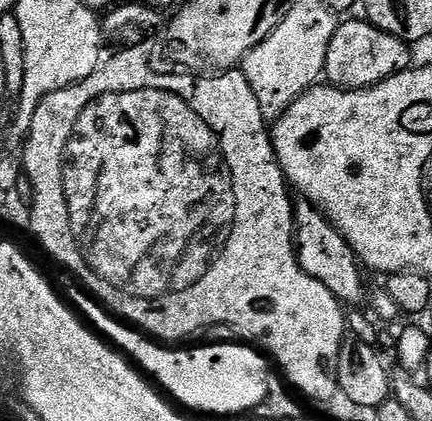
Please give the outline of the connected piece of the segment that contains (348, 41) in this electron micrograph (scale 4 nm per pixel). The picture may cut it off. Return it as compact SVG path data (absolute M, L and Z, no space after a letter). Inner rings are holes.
M365 19L343 20L328 46L325 80L339 89L366 89L388 79L393 73L402 73L411 68L410 49L407 42L380 31Z

